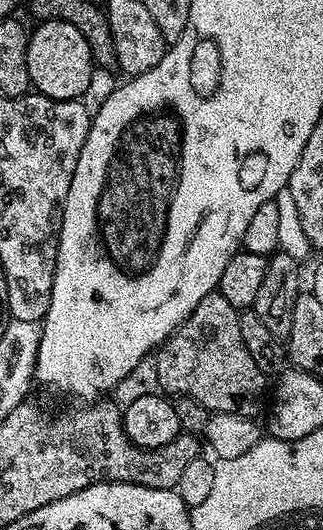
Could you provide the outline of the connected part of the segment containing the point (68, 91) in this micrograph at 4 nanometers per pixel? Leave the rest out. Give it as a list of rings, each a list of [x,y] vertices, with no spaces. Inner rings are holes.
[[[40,21],[30,30],[27,42],[29,43],[29,79],[31,88],[49,99],[58,101],[74,101],[82,98],[89,87],[90,75],[97,68],[92,56],[89,43],[85,43],[85,35],[73,27],[73,23],[64,21]]]

